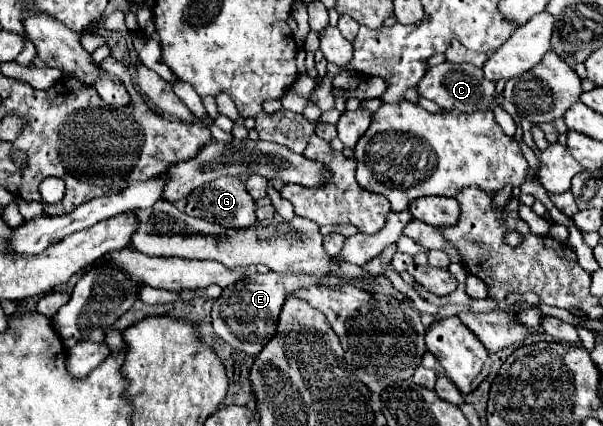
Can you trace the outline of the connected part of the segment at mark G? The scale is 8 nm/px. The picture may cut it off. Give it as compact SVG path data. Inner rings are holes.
M219 177L211 181L209 185L203 185L201 189L193 189L193 193L187 197L185 213L207 219L211 223L219 223L223 227L247 227L255 225L255 201L247 193L245 183L239 177Z

